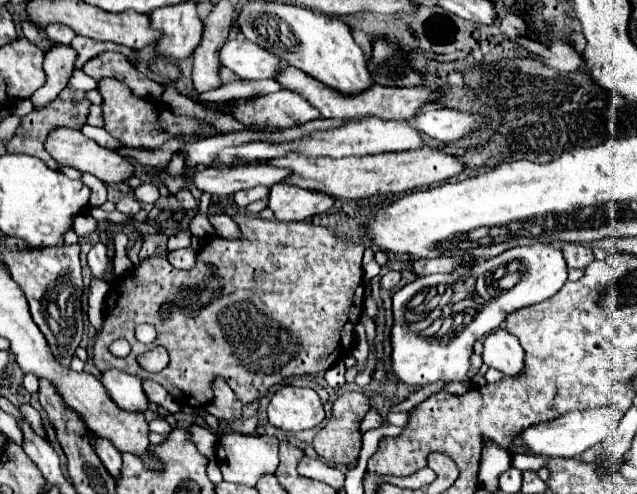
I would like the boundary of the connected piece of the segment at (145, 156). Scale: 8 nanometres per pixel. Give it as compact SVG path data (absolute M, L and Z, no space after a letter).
M171 139L169 143L165 143L163 147L157 147L157 149L127 149L127 147L119 147L115 151L119 155L127 157L127 159L133 159L133 161L141 163L141 165L153 165L153 167L163 169L163 165L171 161L171 155L175 151L179 151L179 147L181 147L181 143Z

